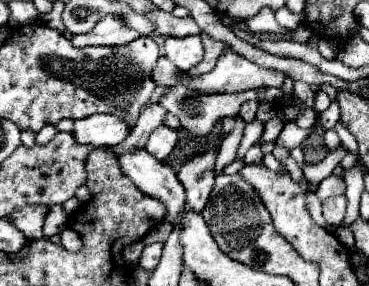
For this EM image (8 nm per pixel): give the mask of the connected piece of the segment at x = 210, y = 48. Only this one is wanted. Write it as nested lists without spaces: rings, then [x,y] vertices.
[[[204,32],[200,34],[200,37],[204,46],[204,59],[196,65],[196,75],[202,75],[202,73],[208,73],[210,69],[214,69],[216,59],[220,57],[222,49],[226,47],[226,43],[216,41],[215,39],[208,37]]]

